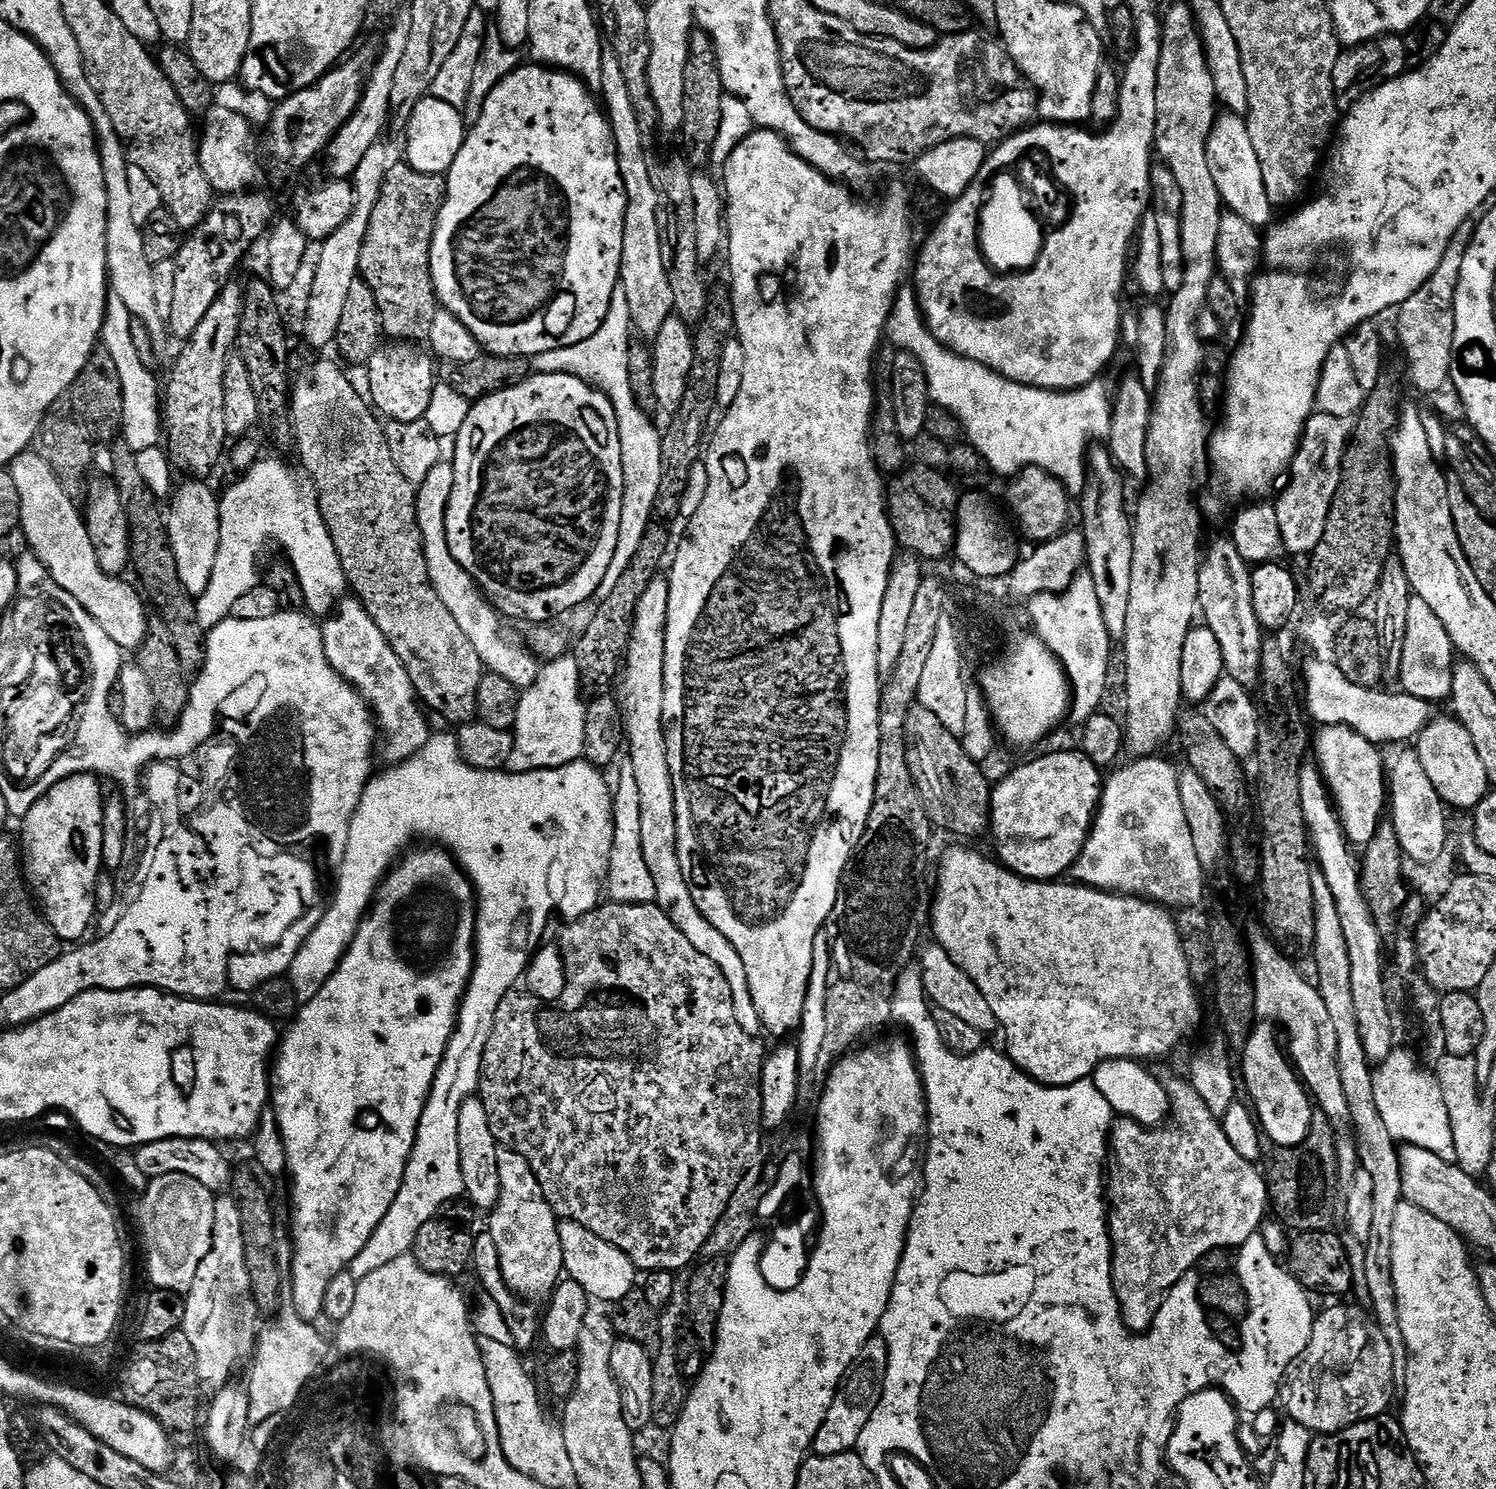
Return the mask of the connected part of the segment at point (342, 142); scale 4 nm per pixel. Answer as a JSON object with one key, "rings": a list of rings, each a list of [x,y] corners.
{"rings":[[[397,19],[388,37],[384,40],[384,49],[379,49],[376,62],[370,69],[364,86],[364,95],[360,97],[358,106],[351,118],[342,126],[342,130],[328,146],[328,172],[337,180],[348,180],[353,177],[359,162],[365,157],[370,147],[374,146],[380,139],[380,131],[387,129],[390,124],[390,90],[394,87],[394,70],[406,51],[406,42],[410,38],[410,23],[407,19]]]}

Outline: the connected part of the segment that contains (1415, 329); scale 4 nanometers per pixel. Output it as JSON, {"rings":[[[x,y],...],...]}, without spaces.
{"rings":[[[1449,250],[1438,270],[1406,302],[1396,316],[1396,336],[1408,359],[1412,384],[1420,392],[1440,392],[1450,384],[1450,362],[1454,350],[1454,298],[1458,294],[1458,278],[1462,274],[1462,255]]]}

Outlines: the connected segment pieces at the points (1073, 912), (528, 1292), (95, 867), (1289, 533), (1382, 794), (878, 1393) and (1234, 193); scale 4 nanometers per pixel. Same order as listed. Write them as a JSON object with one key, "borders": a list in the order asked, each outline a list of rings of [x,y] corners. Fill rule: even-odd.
{"borders":[[[[952,848],[940,860],[940,885],[936,888],[936,901],[930,904],[930,932],[933,932],[935,943],[941,944],[950,954],[950,958],[962,969],[966,970],[966,974],[970,974],[970,978],[974,978],[974,986],[978,986],[978,990],[982,990],[982,994],[986,998],[986,1002],[990,1002],[990,1010],[994,1010],[996,1015],[996,1023],[1002,1029],[1004,1028],[1004,1040],[1008,1043],[1006,1054],[1015,1064],[1019,1066],[1032,1080],[1037,1080],[1039,1084],[1046,1084],[1050,1088],[1065,1088],[1079,1080],[1087,1080],[1095,1073],[1096,1068],[1102,1062],[1107,1060],[1139,1060],[1141,1062],[1149,1062],[1148,1060],[1156,1060],[1159,1056],[1168,1056],[1187,1036],[1192,1036],[1200,1028],[1200,1023],[1204,1020],[1204,1008],[1200,1005],[1200,996],[1196,993],[1196,984],[1192,981],[1192,968],[1188,965],[1188,956],[1184,953],[1184,940],[1180,937],[1180,928],[1176,925],[1176,920],[1171,911],[1162,904],[1154,904],[1150,900],[1141,900],[1139,896],[1121,896],[1115,892],[1102,892],[1098,888],[1089,888],[1085,885],[1075,882],[1067,882],[1068,884],[1060,884],[1064,882],[1041,882],[1038,880],[1025,880],[1016,872],[1011,872],[1003,864],[995,859],[987,860],[980,852],[975,852],[972,848]]],[[[509,1148],[498,1150],[498,1178],[500,1179],[500,1193],[496,1207],[491,1209],[492,1216],[486,1224],[487,1231],[494,1238],[494,1246],[498,1246],[498,1262],[502,1266],[502,1278],[510,1286],[510,1290],[521,1298],[536,1298],[532,1296],[551,1297],[552,1291],[565,1275],[564,1255],[560,1241],[560,1224],[552,1207],[546,1202],[542,1186],[526,1158]]],[[[78,773],[76,776],[66,777],[49,788],[22,817],[21,824],[24,825],[20,828],[19,839],[26,849],[26,863],[23,865],[26,884],[31,895],[38,901],[44,919],[62,942],[83,941],[87,937],[84,935],[87,934],[92,919],[97,919],[98,916],[95,895],[96,884],[102,875],[103,816],[106,801],[106,792],[100,789],[99,783],[101,781],[92,774]]],[[[1313,413],[1304,428],[1301,448],[1293,460],[1286,488],[1275,499],[1281,545],[1286,552],[1309,555],[1320,544],[1331,504],[1340,486],[1345,452],[1353,441],[1357,417],[1346,418]]],[[[1327,725],[1319,731],[1314,736],[1314,760],[1328,785],[1344,835],[1349,845],[1367,846],[1380,831],[1380,815],[1386,812],[1386,760],[1384,764],[1377,745],[1362,738],[1353,728]]],[[[877,1334],[862,1346],[856,1363],[840,1381],[840,1391],[836,1393],[834,1402],[822,1422],[816,1435],[814,1452],[817,1456],[833,1456],[855,1449],[862,1430],[866,1430],[866,1422],[870,1422],[870,1414],[878,1406],[882,1398],[882,1390],[888,1373],[888,1344],[884,1337]]],[[[1217,115],[1216,124],[1206,142],[1206,158],[1210,162],[1210,174],[1214,174],[1223,207],[1229,213],[1240,215],[1250,226],[1267,229],[1273,223],[1274,206],[1266,194],[1266,182],[1262,182],[1262,162],[1258,162],[1258,154],[1254,154],[1254,142],[1250,142],[1245,117]]]]}

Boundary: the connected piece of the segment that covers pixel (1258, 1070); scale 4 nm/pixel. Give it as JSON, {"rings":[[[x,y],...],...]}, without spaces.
{"rings":[[[1260,1020],[1254,1024],[1240,1056],[1242,1070],[1253,1100],[1253,1109],[1265,1137],[1269,1137],[1278,1148],[1301,1147],[1312,1128],[1314,1104],[1283,1047],[1278,1046],[1276,1032],[1278,1036],[1277,1025],[1271,1020]]]}

